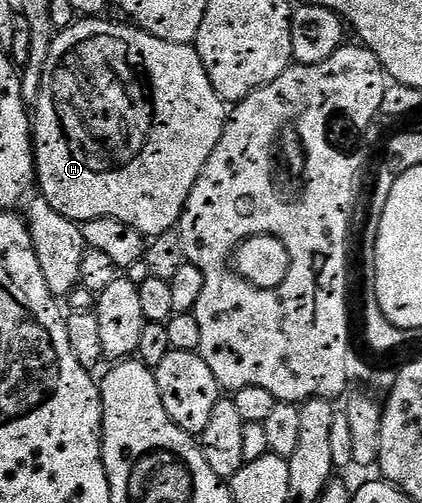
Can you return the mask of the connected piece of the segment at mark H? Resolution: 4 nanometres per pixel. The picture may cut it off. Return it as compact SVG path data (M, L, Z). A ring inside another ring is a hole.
M84 17L73 22L71 27L63 28L53 38L50 57L44 66L40 95L36 98L32 119L38 187L44 200L51 207L56 208L58 213L62 213L62 217L72 219L78 224L83 225L95 219L117 219L138 229L145 237L155 237L173 230L179 224L190 189L204 168L204 163L209 159L210 153L221 140L227 123L228 107L213 89L209 74L206 73L195 46L186 43L168 43L165 39L154 37L148 31L142 31L135 25L124 23L111 23L108 17Z

